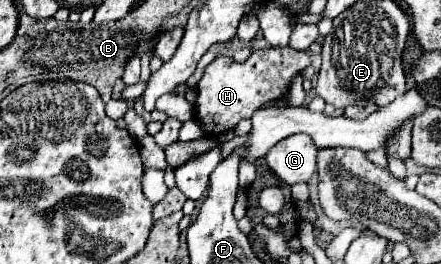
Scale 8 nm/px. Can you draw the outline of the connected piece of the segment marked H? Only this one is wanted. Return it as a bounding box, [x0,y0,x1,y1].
[197,48,311,138]

